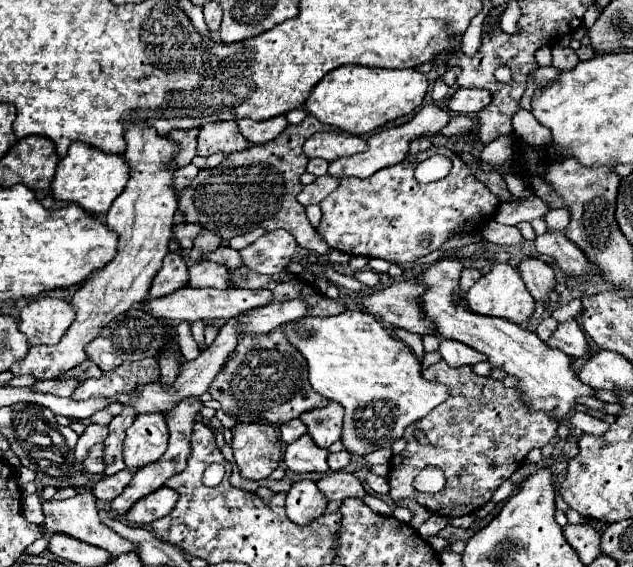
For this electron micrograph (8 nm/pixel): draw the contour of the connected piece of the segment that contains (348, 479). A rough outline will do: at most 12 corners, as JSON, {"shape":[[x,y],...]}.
{"shape":[[330,472],[316,486],[326,500],[362,498],[364,484],[350,472]]}

